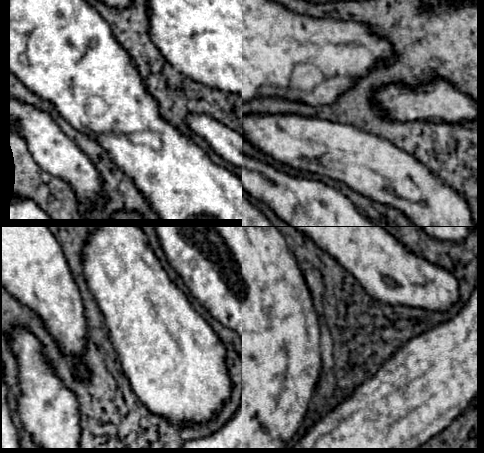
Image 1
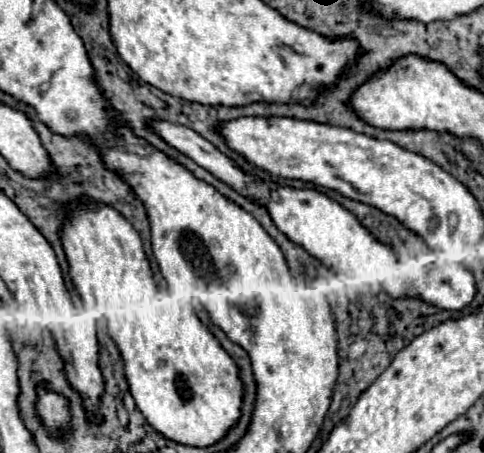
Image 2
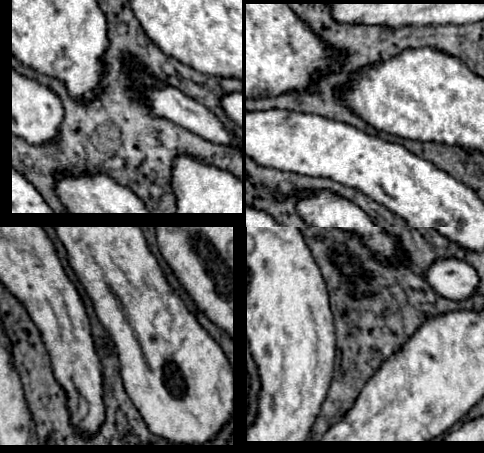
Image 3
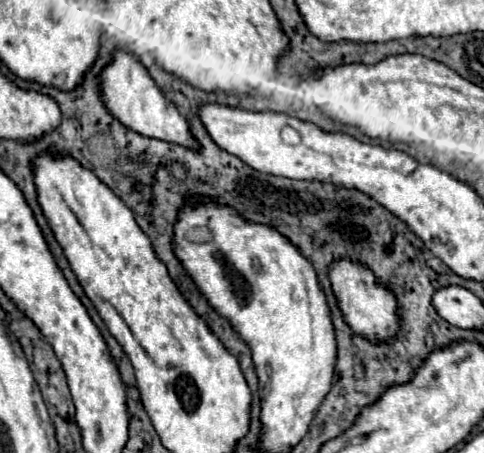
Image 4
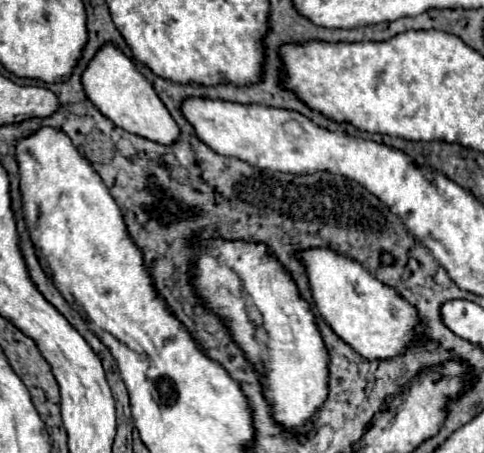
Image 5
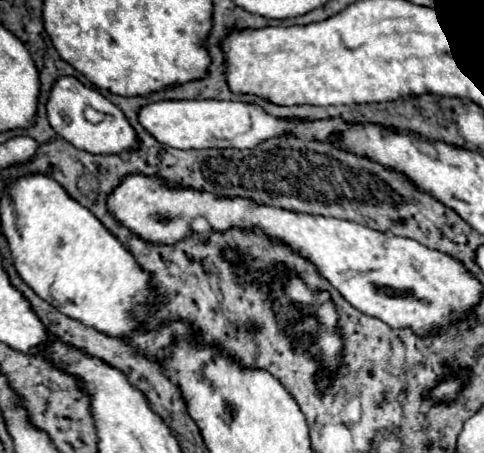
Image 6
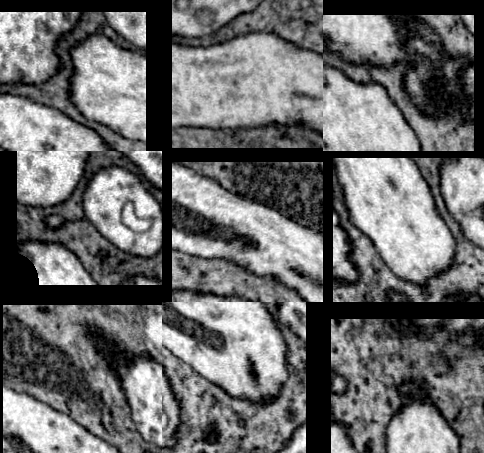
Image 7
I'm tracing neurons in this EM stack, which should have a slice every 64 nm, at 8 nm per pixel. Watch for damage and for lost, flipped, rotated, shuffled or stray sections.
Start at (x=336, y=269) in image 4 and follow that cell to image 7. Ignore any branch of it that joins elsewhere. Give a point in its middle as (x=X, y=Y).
(x=218, y=330)

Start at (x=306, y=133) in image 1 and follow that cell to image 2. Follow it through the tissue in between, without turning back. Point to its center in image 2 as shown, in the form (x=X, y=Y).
(x=423, y=195)

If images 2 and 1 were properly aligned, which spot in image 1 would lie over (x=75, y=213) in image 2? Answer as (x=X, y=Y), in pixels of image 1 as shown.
(x=94, y=206)

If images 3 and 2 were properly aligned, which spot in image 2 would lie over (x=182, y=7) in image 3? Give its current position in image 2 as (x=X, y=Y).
(x=152, y=37)

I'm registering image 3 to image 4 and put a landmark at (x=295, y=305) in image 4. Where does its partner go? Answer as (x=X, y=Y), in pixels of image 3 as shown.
(x=284, y=282)

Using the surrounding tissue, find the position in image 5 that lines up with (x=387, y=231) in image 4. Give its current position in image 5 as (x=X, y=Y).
(x=386, y=237)

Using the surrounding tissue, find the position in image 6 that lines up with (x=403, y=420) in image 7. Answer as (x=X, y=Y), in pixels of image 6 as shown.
(x=116, y=439)

